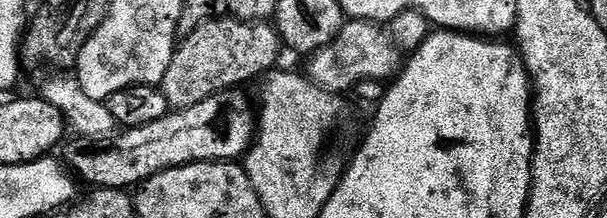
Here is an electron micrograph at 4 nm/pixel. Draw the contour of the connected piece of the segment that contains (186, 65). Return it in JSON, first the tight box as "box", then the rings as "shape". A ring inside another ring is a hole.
{"box":[159,16,282,111],"shape":[[[225,16],[202,24],[190,36],[180,38],[170,68],[159,88],[173,111],[194,108],[216,94],[235,91],[243,82],[253,82],[277,65],[282,39],[275,25],[268,22],[241,22]]]}

